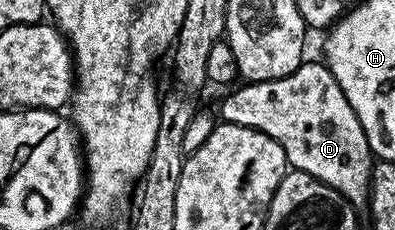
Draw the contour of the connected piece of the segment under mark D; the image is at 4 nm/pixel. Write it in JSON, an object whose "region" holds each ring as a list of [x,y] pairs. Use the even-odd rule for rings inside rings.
{"region":[[[303,61],[295,71],[288,73],[288,77],[259,83],[243,82],[238,86],[233,88],[235,91],[231,95],[223,97],[218,107],[221,122],[251,127],[272,137],[272,141],[284,149],[287,164],[293,170],[308,173],[336,189],[336,193],[355,209],[369,204],[370,178],[376,156],[370,151],[356,109],[348,105],[344,89],[340,89],[325,62]]]}

